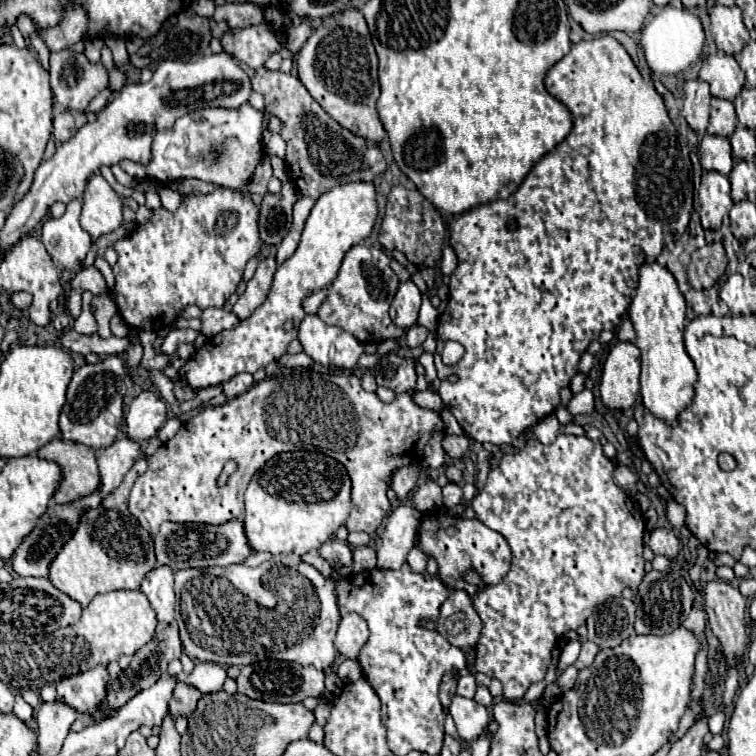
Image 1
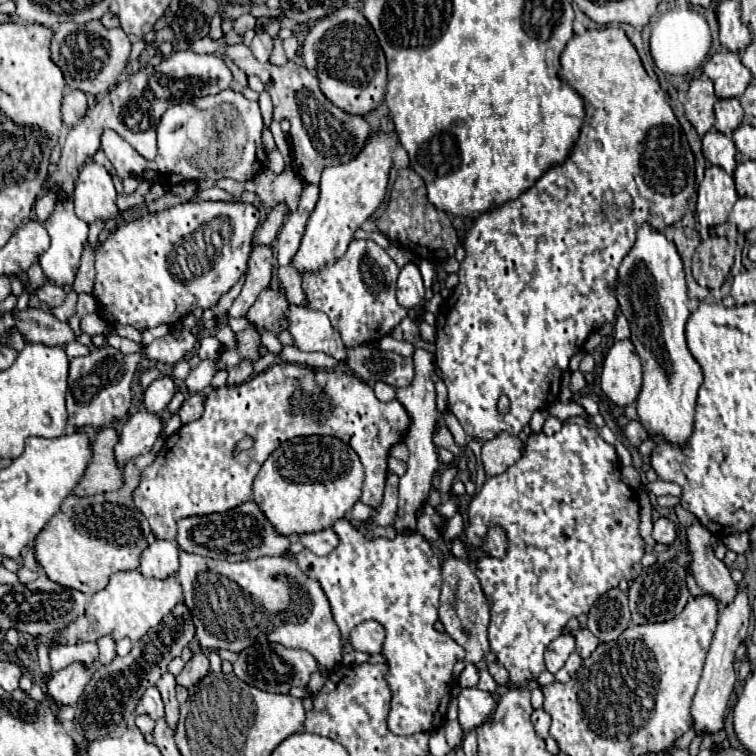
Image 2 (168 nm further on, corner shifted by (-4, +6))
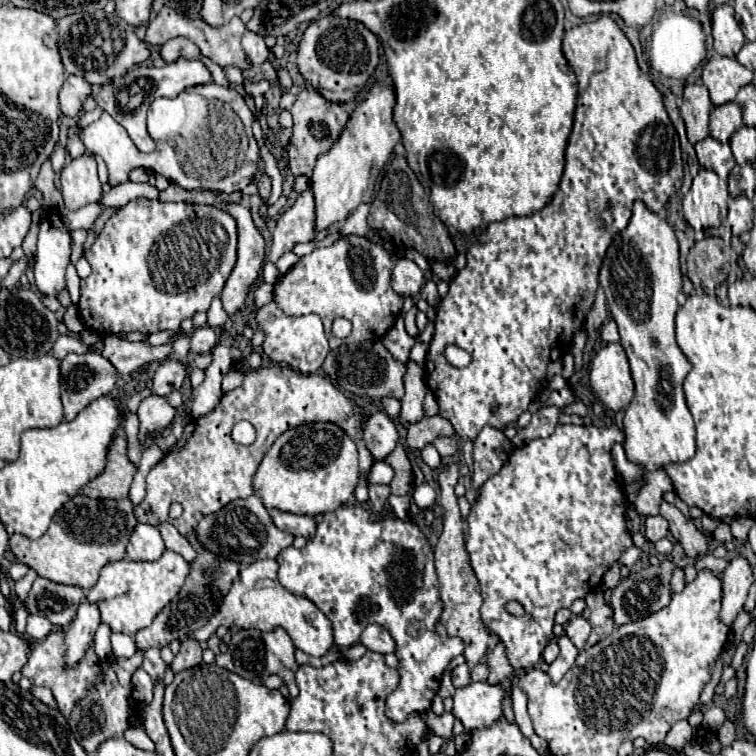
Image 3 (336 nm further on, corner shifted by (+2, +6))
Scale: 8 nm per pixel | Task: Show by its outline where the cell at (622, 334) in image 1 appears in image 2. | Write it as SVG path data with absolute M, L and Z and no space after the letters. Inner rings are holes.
M623 314L617 316L613 334L615 334L615 340L627 340L629 338L629 324L627 324L627 318Z

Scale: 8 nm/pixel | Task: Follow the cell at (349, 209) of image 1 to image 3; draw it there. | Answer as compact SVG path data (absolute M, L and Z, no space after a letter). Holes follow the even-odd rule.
M389 84L373 86L367 98L355 108L353 116L347 122L347 128L343 128L339 144L335 144L331 152L319 156L311 178L311 192L317 204L315 210L317 232L327 230L335 222L345 222L359 204L371 202L377 176L383 170L385 162L389 160L395 144L401 140L401 134L393 122L393 104L395 94Z

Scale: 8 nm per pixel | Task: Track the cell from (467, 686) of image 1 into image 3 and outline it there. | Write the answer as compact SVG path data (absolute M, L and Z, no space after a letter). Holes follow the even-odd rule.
M459 664L453 672L451 672L451 678L453 678L453 686L455 688L463 688L471 682L469 678L469 666L467 664Z

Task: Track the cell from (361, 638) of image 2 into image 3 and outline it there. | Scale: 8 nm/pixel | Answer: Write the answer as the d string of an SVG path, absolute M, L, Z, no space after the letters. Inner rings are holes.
M367 624L365 630L361 632L359 642L365 648L369 648L373 652L379 652L379 654L395 652L395 642L391 640L391 634L383 626L379 626L379 624Z

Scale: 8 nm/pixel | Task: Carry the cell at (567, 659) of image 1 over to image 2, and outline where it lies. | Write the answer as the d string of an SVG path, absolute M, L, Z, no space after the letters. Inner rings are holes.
M563 634L559 636L557 640L553 640L549 644L549 648L545 650L545 664L547 664L547 670L551 674L555 674L567 660L567 656L575 650L575 638L571 634Z

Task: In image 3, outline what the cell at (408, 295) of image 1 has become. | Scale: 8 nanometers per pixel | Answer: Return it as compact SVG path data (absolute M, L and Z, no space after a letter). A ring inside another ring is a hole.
M407 258L397 260L397 264L393 268L393 276L391 276L391 288L395 294L417 300L417 296L423 288L423 282L425 282L425 276L415 262L411 262Z

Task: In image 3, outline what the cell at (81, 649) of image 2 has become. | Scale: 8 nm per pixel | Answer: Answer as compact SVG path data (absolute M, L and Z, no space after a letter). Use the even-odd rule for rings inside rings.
M29 616L27 618L27 636L33 641L43 641L52 629L53 624L45 616Z

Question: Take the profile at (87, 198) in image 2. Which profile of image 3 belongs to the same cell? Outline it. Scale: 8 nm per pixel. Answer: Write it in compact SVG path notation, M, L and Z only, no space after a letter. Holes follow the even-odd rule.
M93 156L75 158L63 168L61 194L67 210L79 210L101 198L103 190L97 178L97 162Z

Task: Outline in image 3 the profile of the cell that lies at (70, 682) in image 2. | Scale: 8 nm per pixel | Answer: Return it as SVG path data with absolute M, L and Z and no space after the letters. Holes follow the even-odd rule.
M83 600L79 604L79 612L75 616L75 620L71 622L71 626L67 628L65 634L65 666L73 668L77 662L83 660L85 652L89 650L93 636L97 632L99 626L99 610L95 608L95 604Z

